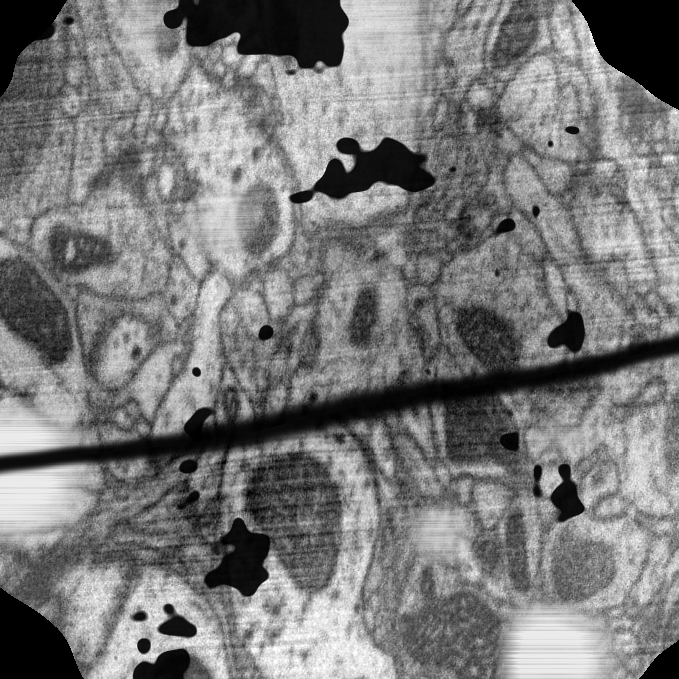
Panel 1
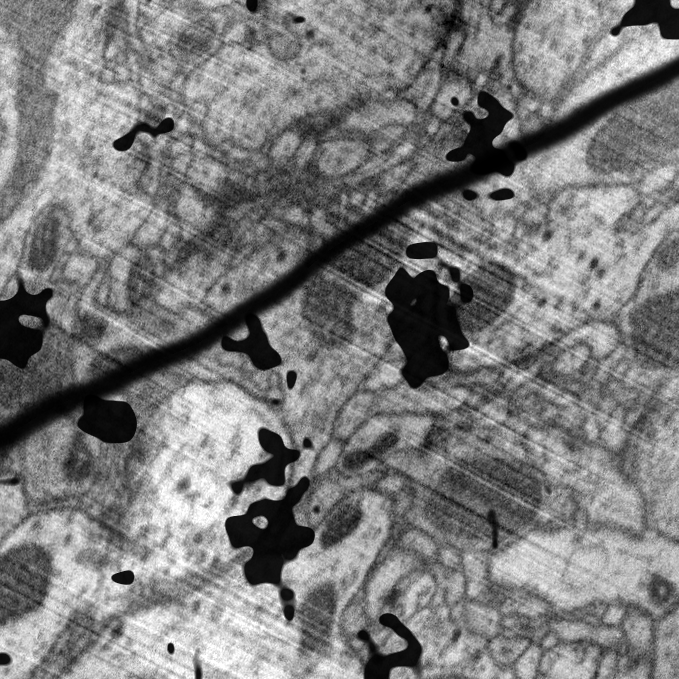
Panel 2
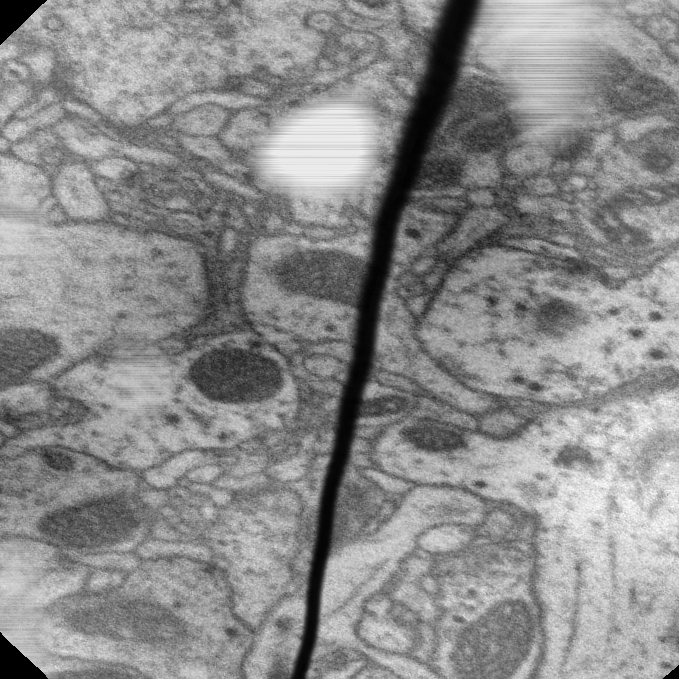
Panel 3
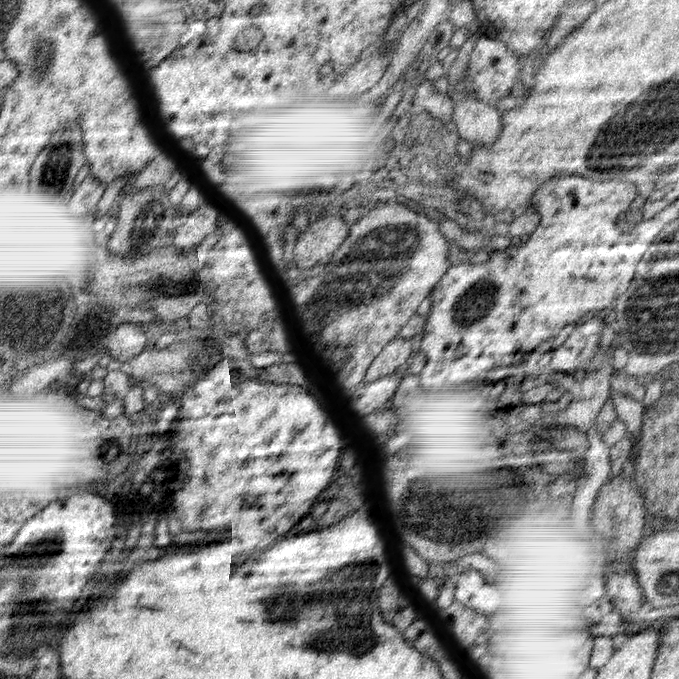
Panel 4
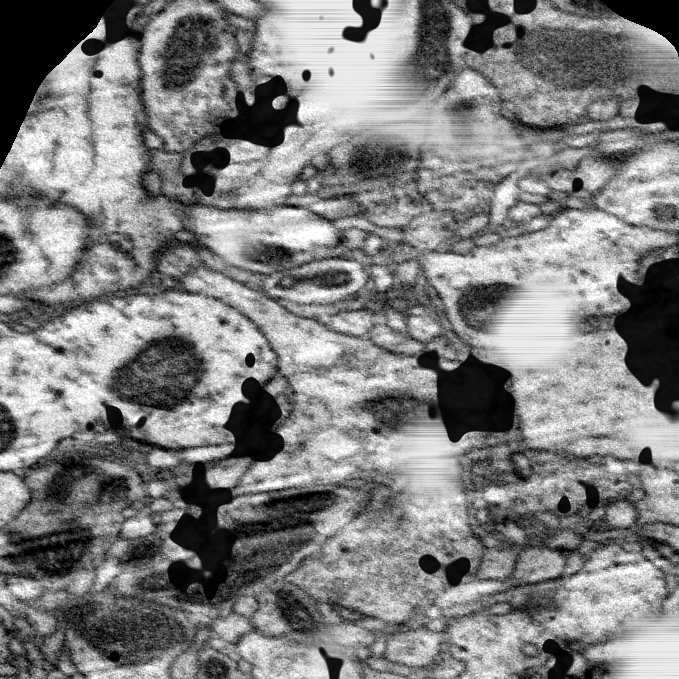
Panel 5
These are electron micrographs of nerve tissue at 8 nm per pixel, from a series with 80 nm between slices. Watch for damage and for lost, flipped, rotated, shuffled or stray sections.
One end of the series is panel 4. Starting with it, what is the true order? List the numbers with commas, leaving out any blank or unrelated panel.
4, 2, 3, 5, 1

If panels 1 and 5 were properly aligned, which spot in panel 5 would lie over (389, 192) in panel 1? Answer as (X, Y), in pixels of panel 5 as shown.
(530, 437)

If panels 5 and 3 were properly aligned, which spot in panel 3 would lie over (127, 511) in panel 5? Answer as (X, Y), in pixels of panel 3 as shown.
(586, 189)

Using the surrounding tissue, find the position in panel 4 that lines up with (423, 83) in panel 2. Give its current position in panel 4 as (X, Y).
(389, 44)

